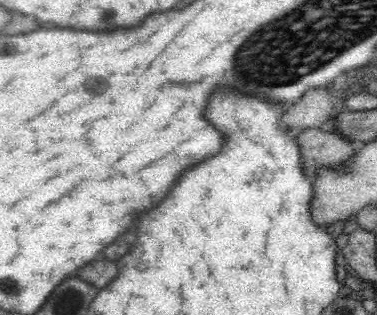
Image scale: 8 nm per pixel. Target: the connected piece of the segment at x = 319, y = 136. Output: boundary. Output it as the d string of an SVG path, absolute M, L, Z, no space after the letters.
M307 128L301 133L295 133L295 142L298 143L299 157L303 159L303 165L307 169L307 175L311 181L315 179L315 169L325 165L325 167L331 167L331 169L341 169L343 163L355 153L358 146L355 143L350 143L345 136L341 135L337 131L325 132L317 128Z

